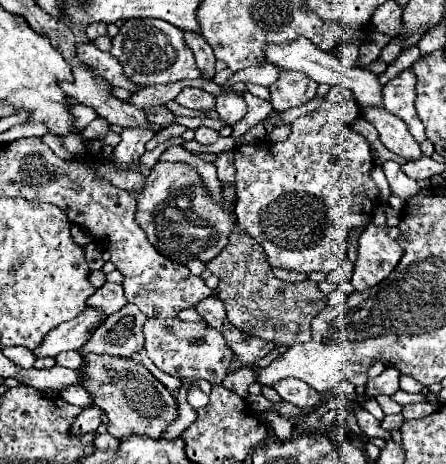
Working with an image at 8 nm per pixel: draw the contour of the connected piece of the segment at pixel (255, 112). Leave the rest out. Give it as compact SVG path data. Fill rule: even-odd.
M245 92L243 98L245 98L245 102L247 102L247 116L245 116L243 120L239 120L237 126L233 126L233 136L241 136L243 132L247 132L251 126L255 126L257 122L265 120L265 118L273 112L271 102L261 100L261 98L253 96L251 92Z

